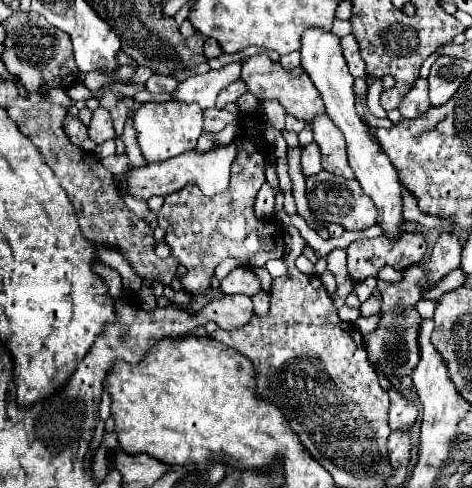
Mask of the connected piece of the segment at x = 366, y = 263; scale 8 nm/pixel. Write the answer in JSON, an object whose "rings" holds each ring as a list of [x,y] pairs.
{"rings":[[[421,232],[403,234],[397,240],[391,240],[387,236],[359,238],[359,240],[353,240],[347,248],[347,272],[349,272],[353,282],[363,282],[369,276],[377,276],[377,272],[383,266],[393,266],[395,270],[405,270],[407,266],[421,262],[425,254],[427,254],[427,242],[425,242]]]}

